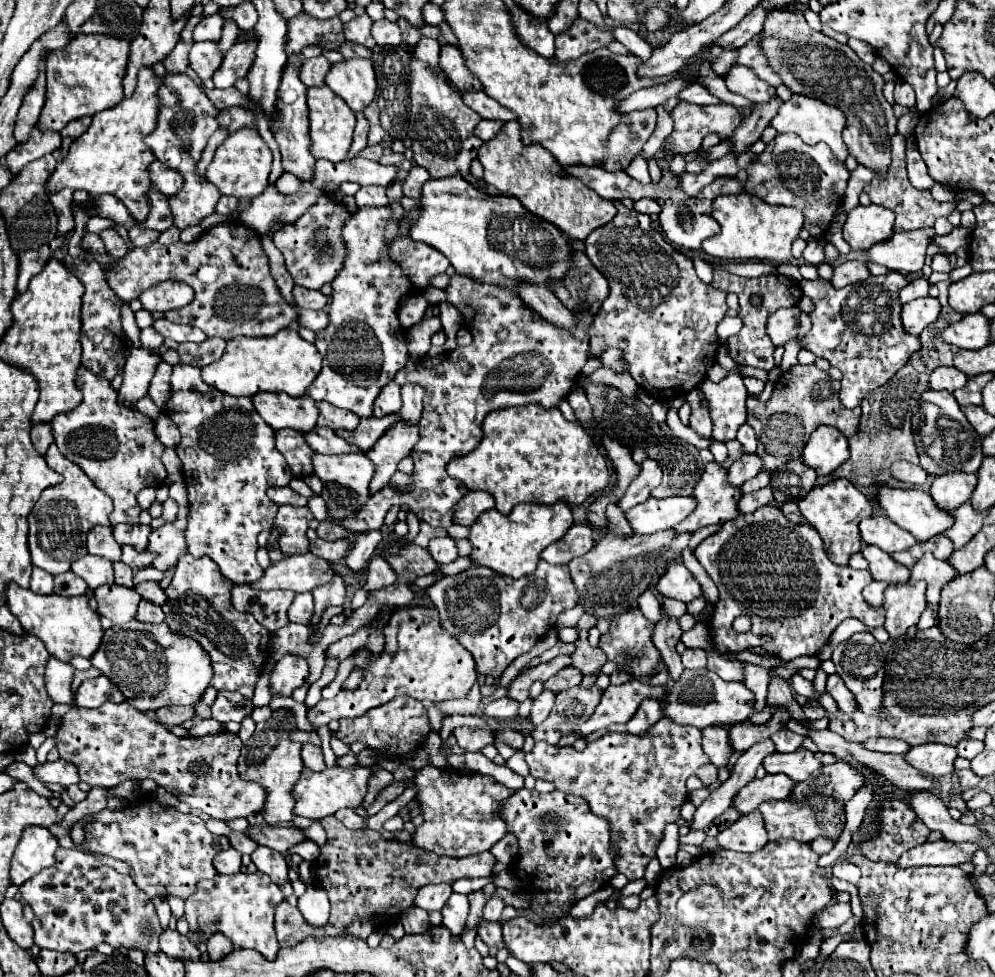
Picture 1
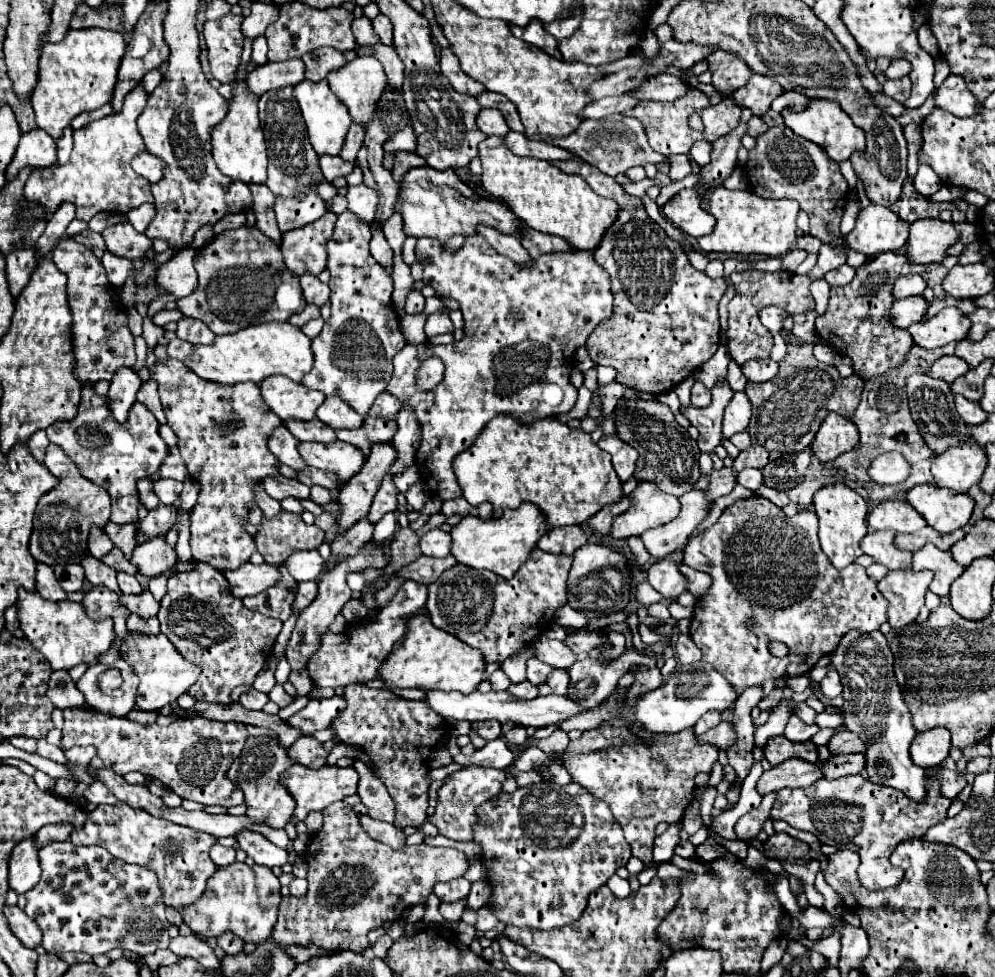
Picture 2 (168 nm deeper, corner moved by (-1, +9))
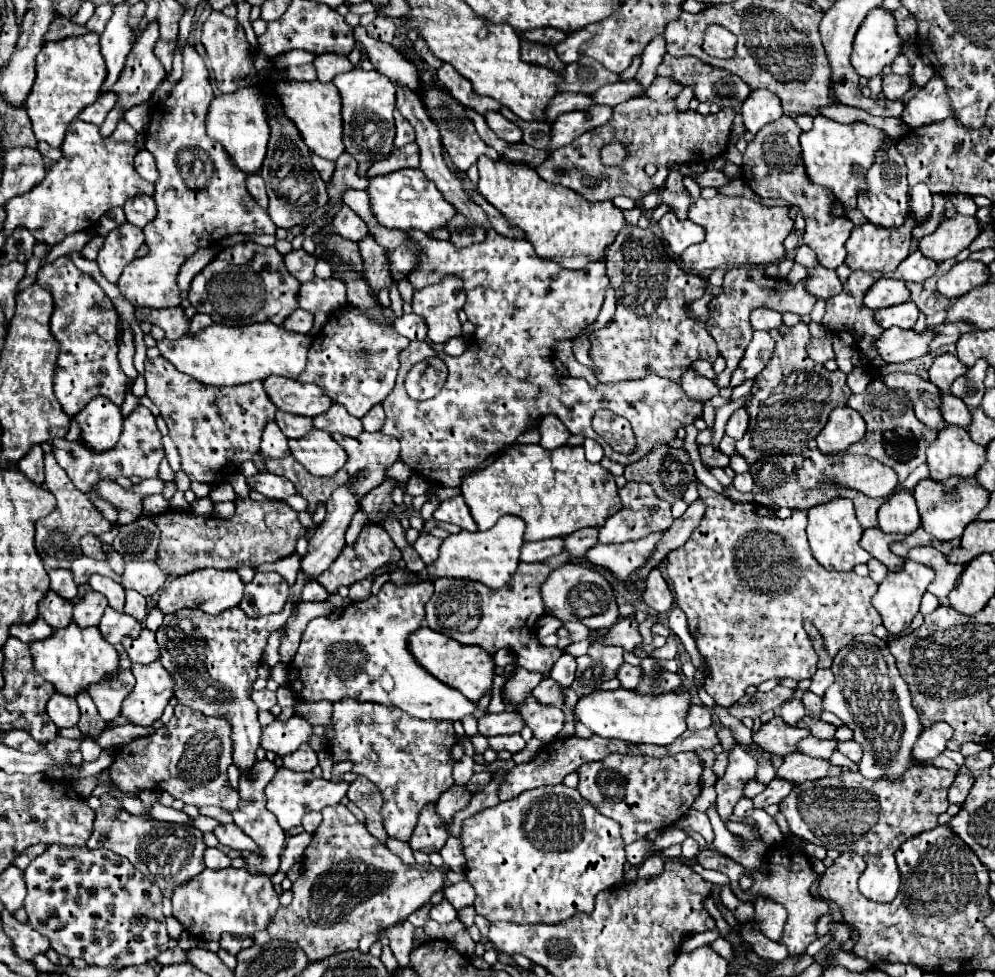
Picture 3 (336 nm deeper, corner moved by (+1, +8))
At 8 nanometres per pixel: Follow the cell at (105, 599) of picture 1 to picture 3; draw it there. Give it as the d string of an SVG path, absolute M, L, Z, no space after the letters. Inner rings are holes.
M94 590L86 592L86 596L74 606L74 622L80 628L88 628L88 626L98 626L100 618L104 616L108 602L104 602L102 594L96 594Z

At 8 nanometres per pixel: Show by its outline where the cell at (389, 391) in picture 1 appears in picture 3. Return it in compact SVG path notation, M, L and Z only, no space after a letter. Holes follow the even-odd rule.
M382 406L372 408L370 414L366 414L362 418L362 424L364 424L364 430L366 432L380 432L380 428L384 424L384 410L382 410Z

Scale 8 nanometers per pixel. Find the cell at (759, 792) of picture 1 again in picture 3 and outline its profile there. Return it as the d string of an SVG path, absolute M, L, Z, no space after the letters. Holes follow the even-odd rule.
M788 754L784 764L776 772L780 778L790 780L792 784L802 784L806 780L818 780L834 774L842 774L842 768L832 766L830 760L824 758L808 758L806 754Z

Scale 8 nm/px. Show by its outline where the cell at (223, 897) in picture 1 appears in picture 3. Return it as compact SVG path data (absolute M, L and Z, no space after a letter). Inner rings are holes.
M244 868L226 870L204 870L196 878L174 888L172 896L174 918L200 940L220 940L224 932L252 936L264 930L278 910L278 894L274 892L272 880L264 874L248 874Z

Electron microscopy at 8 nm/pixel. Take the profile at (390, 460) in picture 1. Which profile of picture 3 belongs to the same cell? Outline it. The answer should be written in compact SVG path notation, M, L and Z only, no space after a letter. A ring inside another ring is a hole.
M336 488L326 502L326 518L312 532L308 540L308 552L302 556L302 572L308 580L318 578L336 560L336 554L340 554L344 548L346 528L356 512L358 502L350 488Z

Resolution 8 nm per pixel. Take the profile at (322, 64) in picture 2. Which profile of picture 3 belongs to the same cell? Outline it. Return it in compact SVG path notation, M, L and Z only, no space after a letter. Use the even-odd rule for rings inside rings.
M320 54L316 56L314 66L316 66L320 82L332 82L334 76L342 72L350 72L354 68L354 64L342 54Z

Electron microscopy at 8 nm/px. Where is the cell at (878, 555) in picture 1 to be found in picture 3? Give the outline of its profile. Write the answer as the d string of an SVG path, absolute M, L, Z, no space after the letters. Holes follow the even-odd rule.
M868 528L862 534L860 546L870 552L876 560L880 560L890 572L898 572L904 568L904 560L890 552L890 544L896 540L902 540L904 534L886 534L880 528Z

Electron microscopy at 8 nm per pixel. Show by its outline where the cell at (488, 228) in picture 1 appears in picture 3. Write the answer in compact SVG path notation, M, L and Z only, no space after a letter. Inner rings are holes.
M402 168L384 176L374 176L370 178L366 192L370 196L370 208L376 220L386 228L394 228L402 232L410 232L410 230L430 232L434 228L444 226L452 218L452 214L456 214L454 206L442 198L436 184L430 182L424 176L424 172L418 168Z

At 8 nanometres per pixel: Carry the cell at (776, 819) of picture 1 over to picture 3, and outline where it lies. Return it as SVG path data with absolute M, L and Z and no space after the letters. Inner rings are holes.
M912 766L906 770L900 778L880 778L880 780L868 780L860 772L842 772L840 776L820 778L812 782L804 782L800 786L794 786L792 794L780 802L780 812L786 816L790 832L798 838L804 838L816 846L834 848L838 852L856 852L860 854L866 864L868 872L860 876L860 892L874 902L892 902L898 894L900 886L900 874L894 860L894 852L900 844L904 844L908 838L922 834L928 828L938 826L938 816L948 810L948 788L952 786L956 774L934 768L934 766Z

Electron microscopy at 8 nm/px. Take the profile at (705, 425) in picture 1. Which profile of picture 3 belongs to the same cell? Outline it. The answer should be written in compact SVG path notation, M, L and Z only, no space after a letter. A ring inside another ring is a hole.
M686 368L686 372L682 374L680 386L692 398L708 398L710 400L710 398L714 398L714 396L720 394L718 386L712 380L696 374L692 368Z

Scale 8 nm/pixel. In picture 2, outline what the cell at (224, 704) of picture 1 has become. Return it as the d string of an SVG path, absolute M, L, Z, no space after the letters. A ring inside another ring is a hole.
M250 689L250 691L246 691L246 693L242 693L242 695L240 695L238 703L240 703L244 709L260 711L260 709L268 703L268 695L264 695L264 693L260 693L260 691Z

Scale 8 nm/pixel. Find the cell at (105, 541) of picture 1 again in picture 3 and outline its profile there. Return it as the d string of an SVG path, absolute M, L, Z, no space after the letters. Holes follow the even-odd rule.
M86 534L80 538L80 546L82 546L82 554L88 556L88 558L94 558L94 560L106 560L106 554L102 552L102 544L96 536L92 534Z

